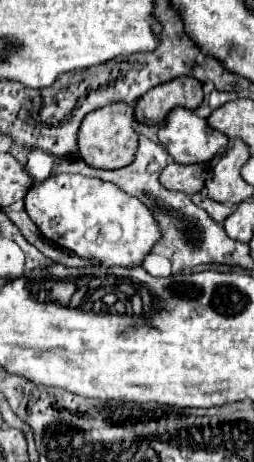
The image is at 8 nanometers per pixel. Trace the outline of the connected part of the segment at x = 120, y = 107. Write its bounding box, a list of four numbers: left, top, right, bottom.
[79,104,137,170]

